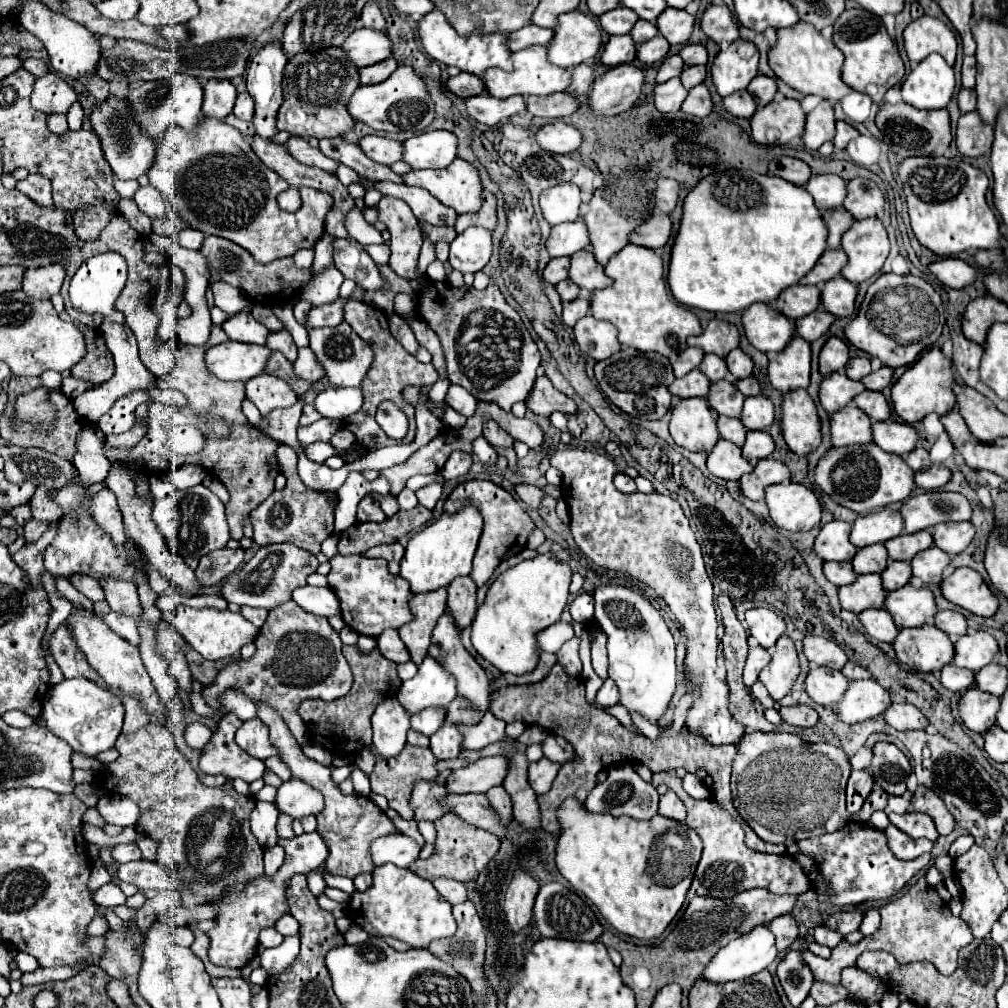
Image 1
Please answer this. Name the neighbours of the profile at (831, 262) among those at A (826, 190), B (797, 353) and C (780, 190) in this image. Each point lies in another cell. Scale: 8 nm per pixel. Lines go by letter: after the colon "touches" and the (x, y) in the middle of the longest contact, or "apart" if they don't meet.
A: apart
B: apart
C: touches (813, 267)

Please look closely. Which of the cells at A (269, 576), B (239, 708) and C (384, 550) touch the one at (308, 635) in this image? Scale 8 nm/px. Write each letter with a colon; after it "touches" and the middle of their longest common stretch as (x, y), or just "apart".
A: touches (280, 604)
B: touches (233, 688)
C: apart

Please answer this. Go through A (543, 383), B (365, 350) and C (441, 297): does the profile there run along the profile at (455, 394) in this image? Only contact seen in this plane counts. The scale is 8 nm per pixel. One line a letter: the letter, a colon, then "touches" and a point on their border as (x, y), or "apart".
A: apart
B: apart
C: touches (465, 389)

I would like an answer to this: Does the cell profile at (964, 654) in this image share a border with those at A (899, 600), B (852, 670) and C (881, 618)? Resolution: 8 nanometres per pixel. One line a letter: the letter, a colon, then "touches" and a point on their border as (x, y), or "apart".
A: apart
B: apart
C: apart

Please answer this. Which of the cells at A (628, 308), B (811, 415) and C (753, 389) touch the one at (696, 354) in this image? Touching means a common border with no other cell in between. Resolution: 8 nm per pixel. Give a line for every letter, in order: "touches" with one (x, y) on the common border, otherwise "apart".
A: touches (679, 353)
B: apart
C: apart

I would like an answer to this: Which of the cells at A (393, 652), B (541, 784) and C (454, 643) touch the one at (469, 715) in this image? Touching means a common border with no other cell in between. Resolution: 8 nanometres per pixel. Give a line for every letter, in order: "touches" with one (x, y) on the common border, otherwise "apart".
A: apart
B: apart
C: touches (471, 702)

